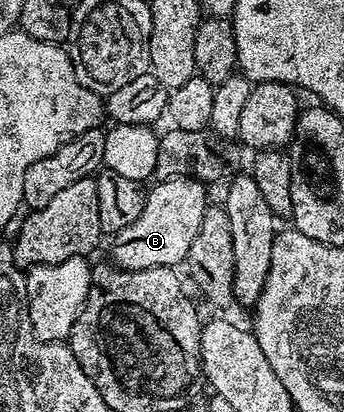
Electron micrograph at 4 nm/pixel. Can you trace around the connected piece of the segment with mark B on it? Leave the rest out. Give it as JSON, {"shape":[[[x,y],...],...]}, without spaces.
{"shape":[[[187,177],[163,179],[153,185],[154,188],[146,191],[146,204],[140,217],[136,217],[136,221],[132,221],[132,225],[128,225],[123,231],[117,232],[113,236],[115,259],[113,262],[123,271],[139,271],[149,267],[174,267],[182,258],[185,260],[189,256],[192,245],[196,241],[196,233],[200,233],[200,225],[204,221],[204,213],[208,206],[207,184],[200,183],[193,177]]]}

